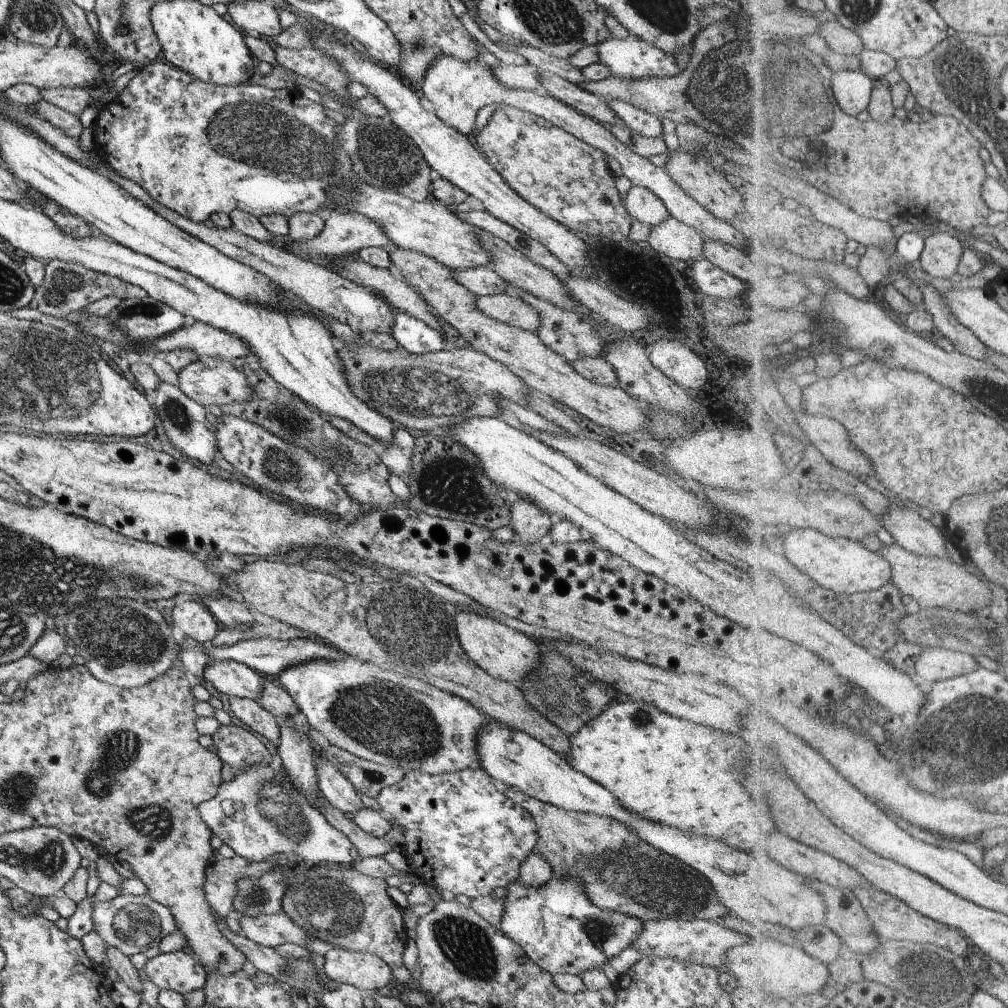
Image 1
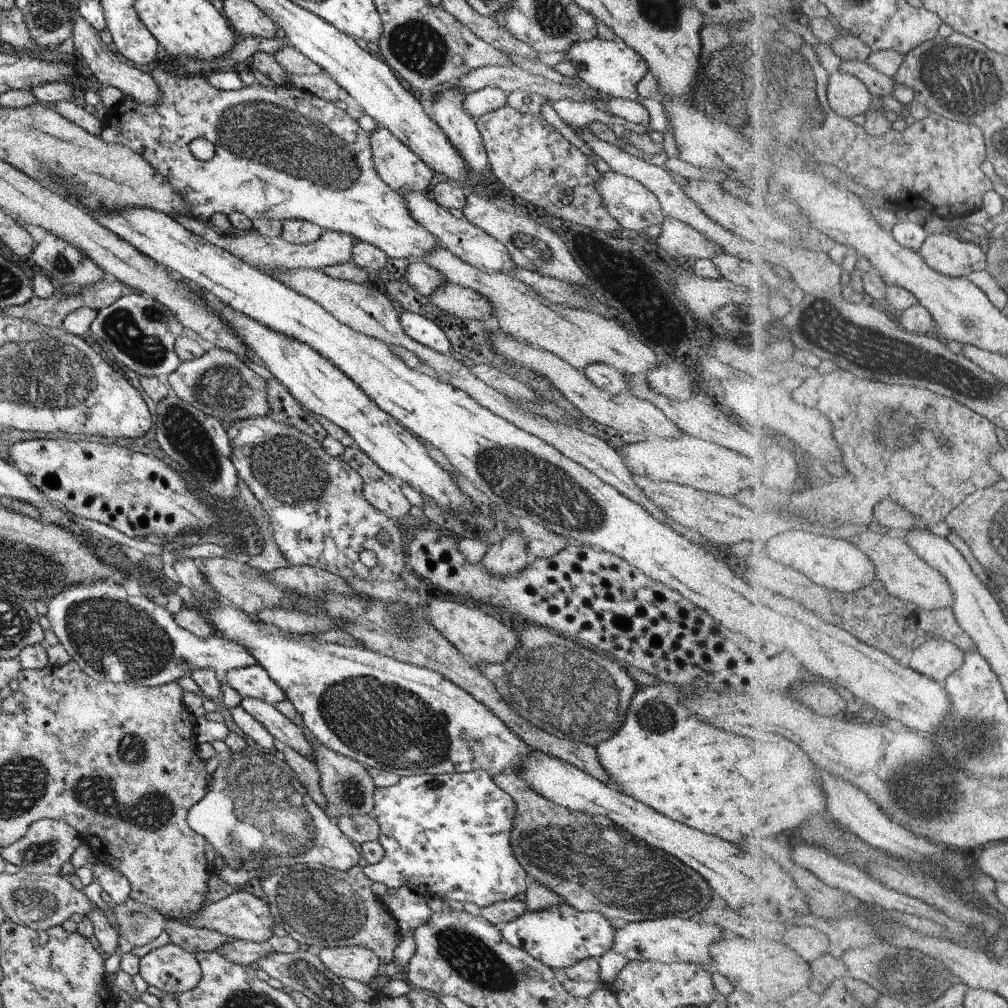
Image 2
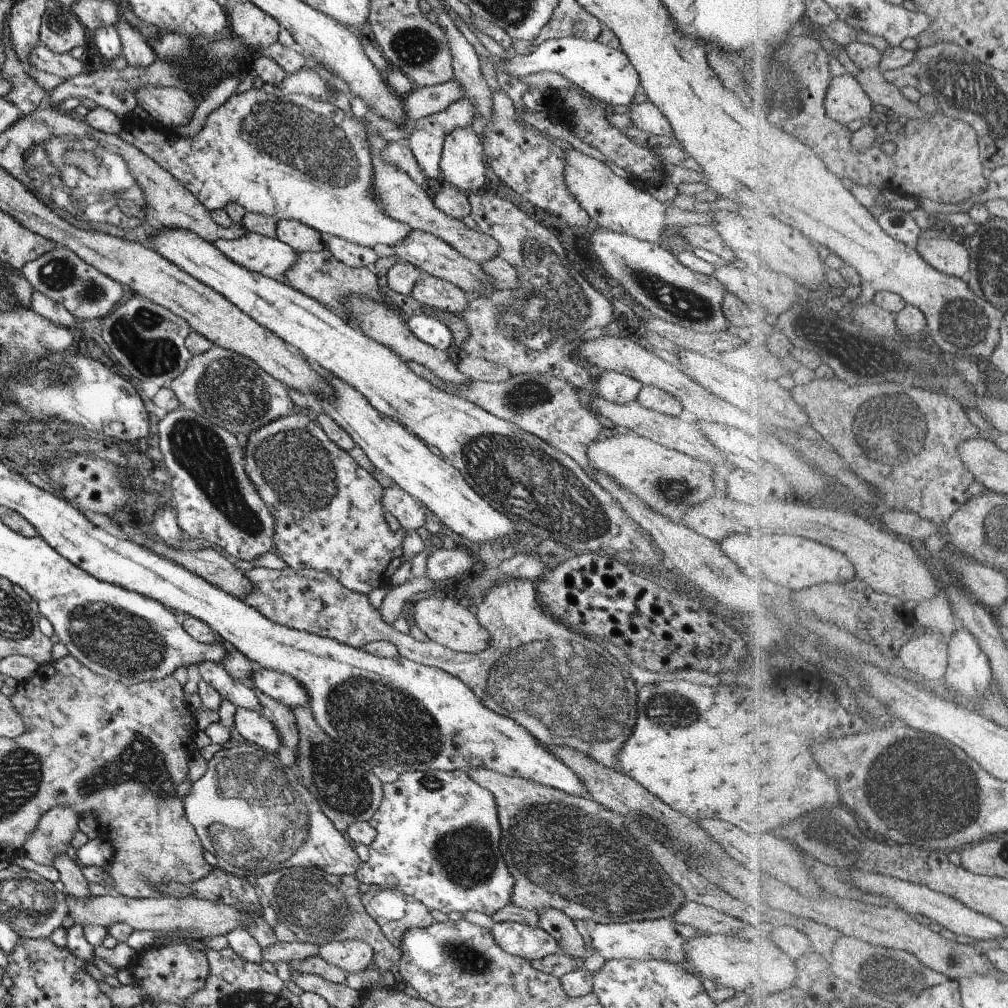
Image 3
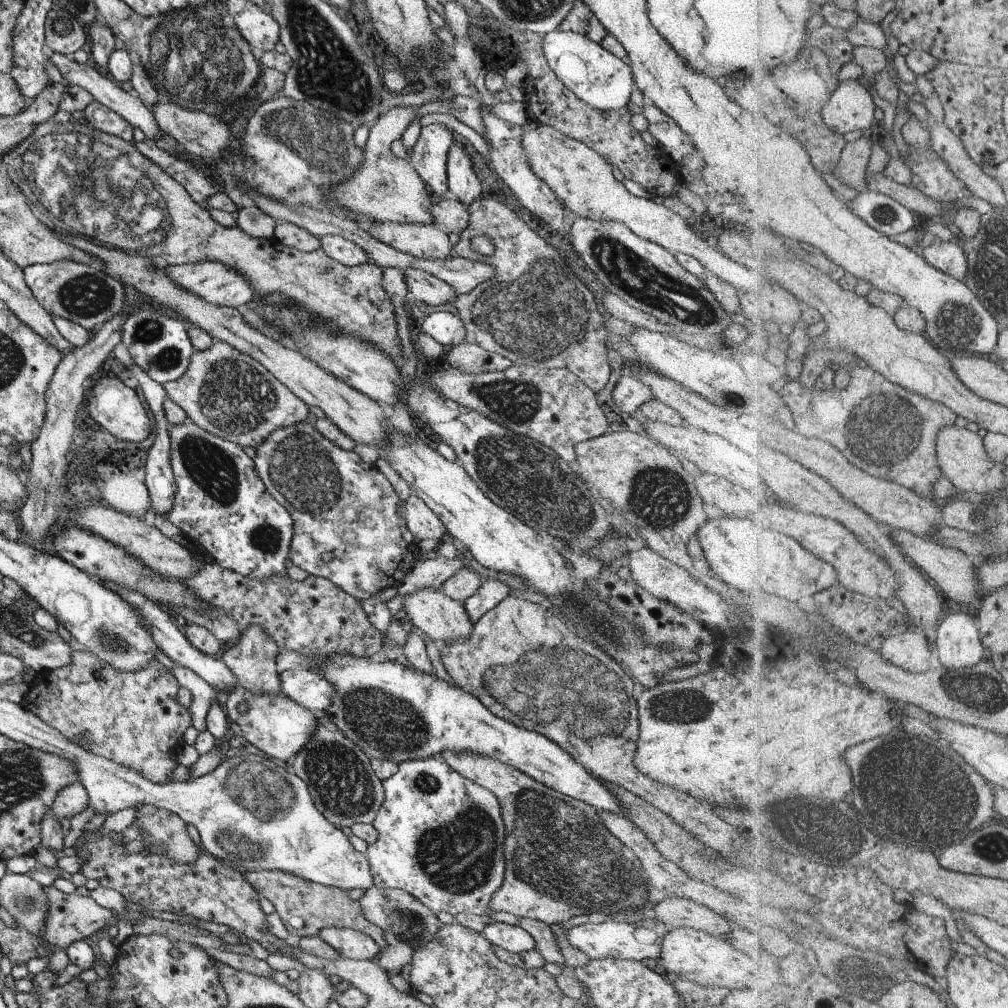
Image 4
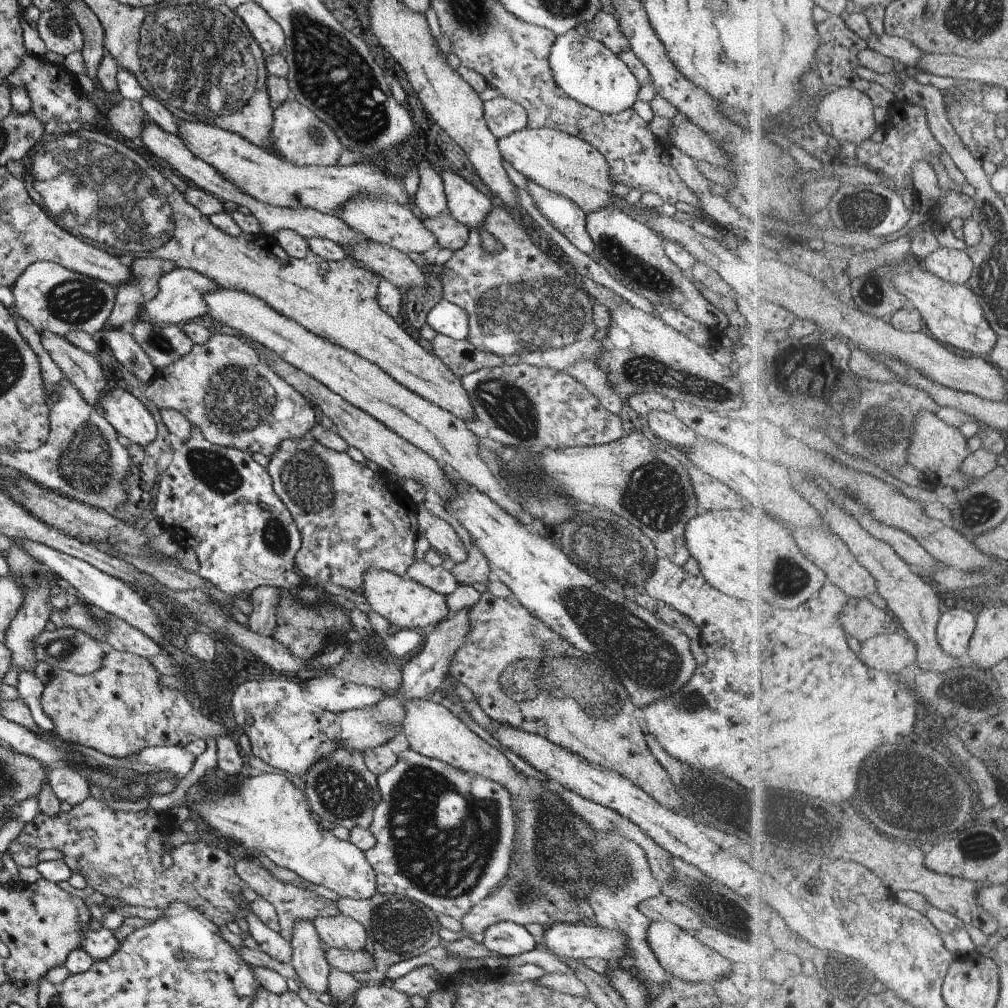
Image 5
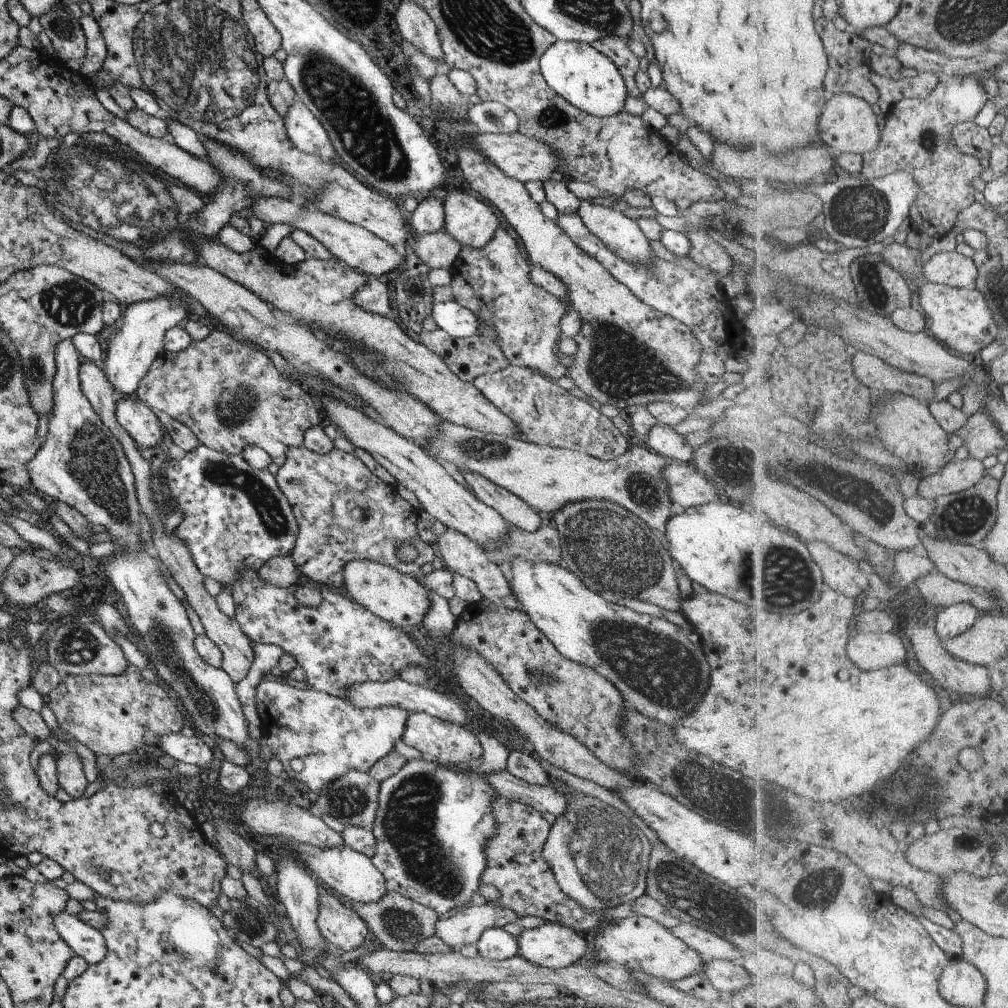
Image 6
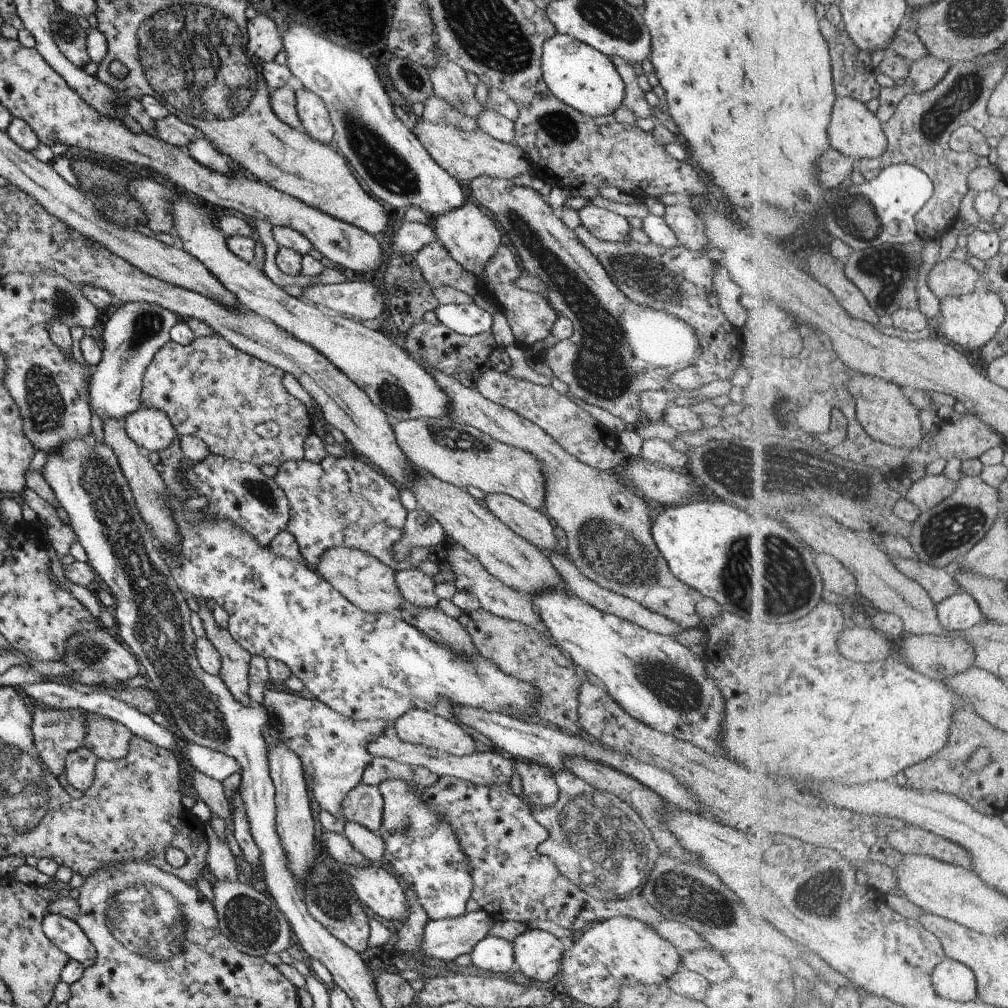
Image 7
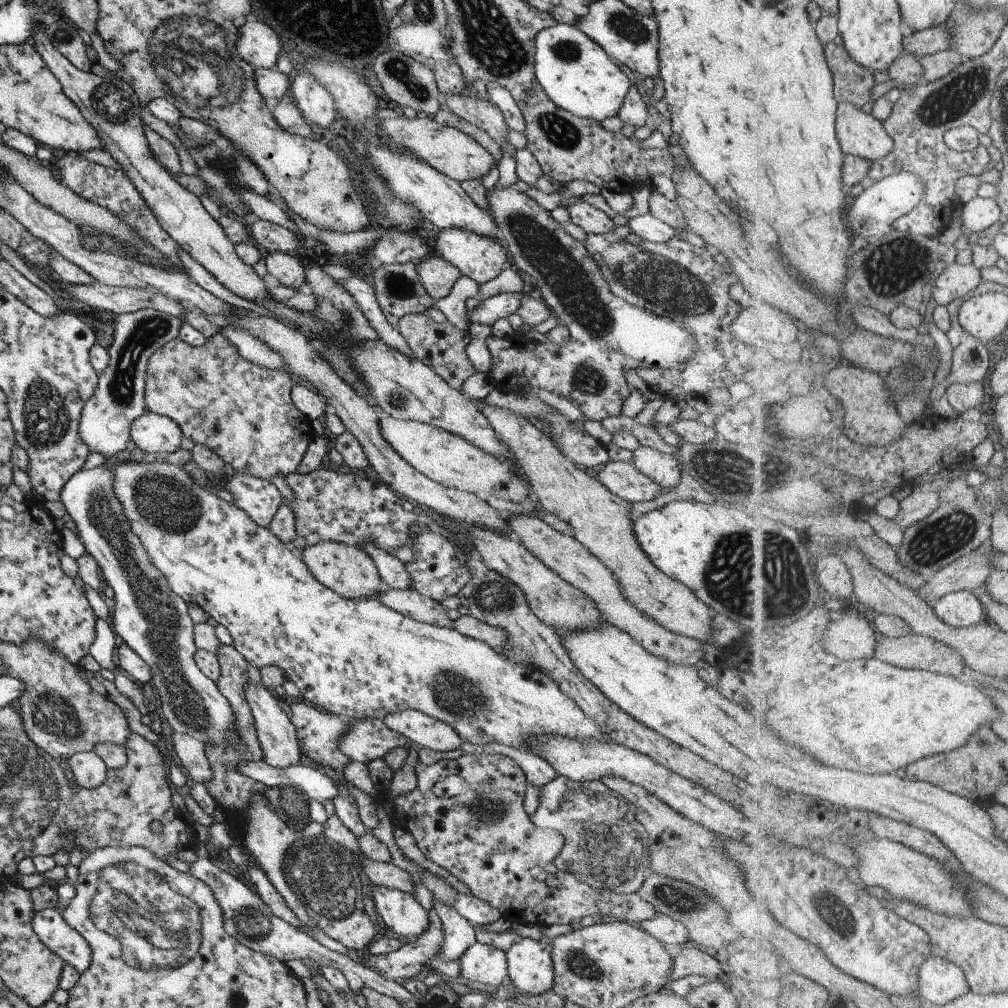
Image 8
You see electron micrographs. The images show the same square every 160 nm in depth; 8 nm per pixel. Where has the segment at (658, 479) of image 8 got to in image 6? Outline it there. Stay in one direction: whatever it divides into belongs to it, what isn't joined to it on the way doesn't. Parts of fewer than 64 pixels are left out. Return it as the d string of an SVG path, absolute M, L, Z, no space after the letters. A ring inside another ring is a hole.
M655 423L647 438L645 446L651 452L663 456L667 461L690 462L692 461L692 448L666 424Z

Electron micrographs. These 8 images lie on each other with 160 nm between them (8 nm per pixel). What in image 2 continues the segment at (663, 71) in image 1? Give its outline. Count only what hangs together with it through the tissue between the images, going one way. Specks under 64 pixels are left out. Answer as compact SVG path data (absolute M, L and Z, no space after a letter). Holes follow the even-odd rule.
M595 36L588 41L573 43L565 54L565 61L577 68L578 80L594 91L599 91L607 99L619 97L634 101L638 96L636 87L642 81L648 81L649 72L645 60L619 38L601 40Z

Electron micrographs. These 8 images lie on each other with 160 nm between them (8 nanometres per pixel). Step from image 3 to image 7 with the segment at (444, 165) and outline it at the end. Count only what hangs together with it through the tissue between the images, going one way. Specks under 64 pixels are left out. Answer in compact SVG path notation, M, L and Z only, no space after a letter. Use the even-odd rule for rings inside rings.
M464 202L461 208L453 208L445 214L432 219L434 239L445 248L445 252L475 278L481 276L485 264L497 254L497 248L501 246L501 233L495 228L493 220L483 214L479 206L473 202Z

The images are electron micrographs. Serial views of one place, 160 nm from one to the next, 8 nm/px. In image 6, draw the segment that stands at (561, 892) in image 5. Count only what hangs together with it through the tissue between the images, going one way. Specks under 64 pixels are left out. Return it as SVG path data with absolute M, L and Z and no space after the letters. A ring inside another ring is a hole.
M414 711L407 714L400 740L403 741L403 744L411 746L423 756L439 764L470 765L480 759L481 741L471 731L461 728L457 724L433 718L423 712ZM493 903L463 907L452 916L439 917L433 926L433 934L452 951L462 946L476 944L486 929L502 927L519 918L507 908Z

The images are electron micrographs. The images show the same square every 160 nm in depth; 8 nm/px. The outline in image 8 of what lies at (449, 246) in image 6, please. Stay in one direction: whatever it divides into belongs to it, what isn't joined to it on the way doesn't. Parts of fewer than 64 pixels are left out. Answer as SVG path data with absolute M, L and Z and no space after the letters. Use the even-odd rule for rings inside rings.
M426 256L424 259L415 265L415 271L427 295L436 302L450 294L454 282L462 275L439 256Z

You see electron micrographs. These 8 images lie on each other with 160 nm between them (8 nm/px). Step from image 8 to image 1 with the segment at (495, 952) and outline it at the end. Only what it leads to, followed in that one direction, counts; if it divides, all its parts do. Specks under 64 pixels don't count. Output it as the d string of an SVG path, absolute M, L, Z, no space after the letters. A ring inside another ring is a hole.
M551 877L539 886L526 887L515 879L504 886L506 895L502 900L502 915L498 929L545 972L580 976L590 970L600 968L621 951L631 946L642 929L642 922L635 917L620 912L600 909L587 898L582 884L573 877Z

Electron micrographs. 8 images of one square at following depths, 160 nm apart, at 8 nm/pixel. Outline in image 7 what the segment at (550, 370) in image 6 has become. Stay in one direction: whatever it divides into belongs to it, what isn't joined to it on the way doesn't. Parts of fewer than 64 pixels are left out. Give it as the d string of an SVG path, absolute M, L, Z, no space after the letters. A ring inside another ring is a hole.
M501 244L497 254L485 264L481 276L477 276L477 291L481 296L489 298L503 316L504 324L508 324L515 339L514 345L531 349L532 344L549 336L551 328L558 318L541 293L525 291L513 286L513 279L523 273L518 260L511 254L507 246Z

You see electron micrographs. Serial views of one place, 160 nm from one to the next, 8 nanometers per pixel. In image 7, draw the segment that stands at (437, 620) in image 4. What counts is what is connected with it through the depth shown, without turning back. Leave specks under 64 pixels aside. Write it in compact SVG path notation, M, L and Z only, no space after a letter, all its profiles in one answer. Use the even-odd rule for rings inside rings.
M346 547L327 548L317 560L313 571L362 612L395 613L405 603L395 586L394 571L361 550Z

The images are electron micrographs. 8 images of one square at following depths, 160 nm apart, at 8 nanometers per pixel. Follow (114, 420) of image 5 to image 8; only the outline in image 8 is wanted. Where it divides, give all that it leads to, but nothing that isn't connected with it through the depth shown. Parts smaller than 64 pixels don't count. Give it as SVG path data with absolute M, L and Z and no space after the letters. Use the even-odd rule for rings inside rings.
M147 411L133 420L130 428L131 448L136 454L175 452L180 448L181 437L181 430L173 420Z

